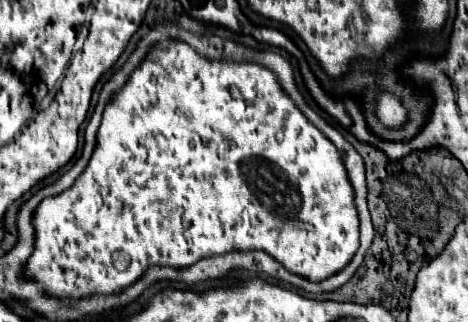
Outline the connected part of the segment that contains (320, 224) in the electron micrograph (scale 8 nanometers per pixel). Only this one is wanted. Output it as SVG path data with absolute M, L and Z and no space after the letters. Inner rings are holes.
M163 39L153 43L141 65L129 75L127 83L109 97L87 169L77 177L77 181L69 189L61 191L59 195L45 197L37 205L31 217L31 225L33 231L37 231L35 247L31 257L23 265L21 277L39 283L45 295L67 301L85 299L93 295L117 295L135 281L139 281L151 265L187 269L205 257L225 255L233 251L265 251L275 261L279 261L287 271L305 277L313 283L321 283L323 279L329 279L339 271L343 271L359 249L359 215L355 207L355 189L349 181L343 157L339 149L299 111L299 107L281 87L279 77L271 69L259 63L243 63L243 61L233 61L229 57L217 61L203 57L197 51L193 51L193 47L189 47L185 41L179 39ZM133 151L143 151L143 159L111 157ZM151 245L157 245L157 251L151 253L149 251Z

